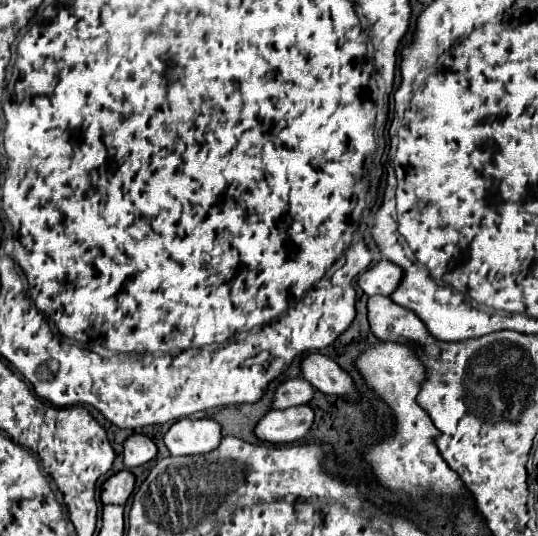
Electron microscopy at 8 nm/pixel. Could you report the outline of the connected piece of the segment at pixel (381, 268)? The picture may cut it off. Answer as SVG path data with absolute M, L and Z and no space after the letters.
M380 260L378 264L368 268L360 276L358 284L368 296L376 296L376 294L390 296L400 286L402 276L404 276L404 272L402 272L400 266L396 266L396 264L388 262L388 260Z

